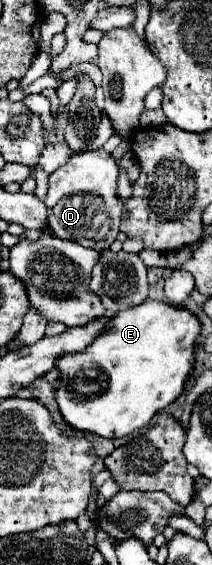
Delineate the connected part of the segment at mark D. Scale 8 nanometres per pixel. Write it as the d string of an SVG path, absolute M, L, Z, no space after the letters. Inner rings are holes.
M105 150L73 154L67 164L49 176L49 194L45 206L49 210L49 228L57 238L77 242L97 252L107 250L119 234L121 200L117 194L119 168Z

